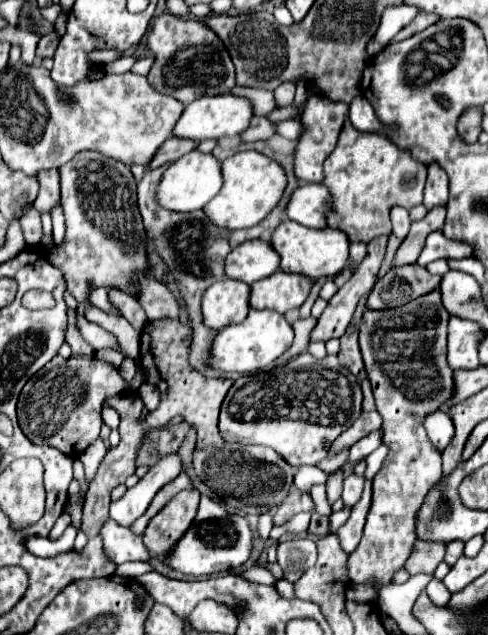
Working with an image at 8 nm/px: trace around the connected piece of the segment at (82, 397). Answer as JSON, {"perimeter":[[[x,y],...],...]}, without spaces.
{"perimeter":[[[70,356],[52,358],[36,376],[28,380],[18,400],[18,422],[22,432],[34,444],[58,448],[66,456],[80,456],[100,434],[100,408],[106,396],[130,388],[108,362],[98,358]]]}

